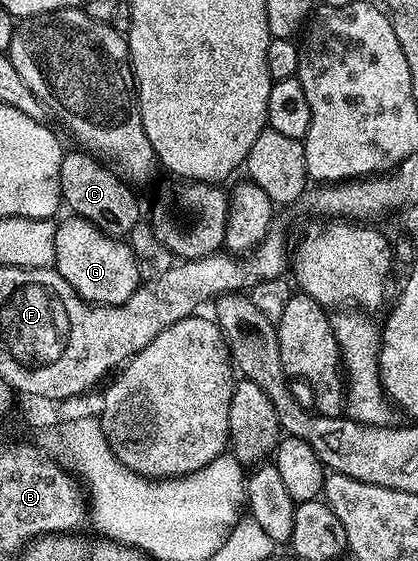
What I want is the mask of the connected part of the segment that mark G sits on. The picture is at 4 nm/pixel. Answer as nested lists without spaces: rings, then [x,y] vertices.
[[[68,217],[61,219],[55,233],[55,257],[53,267],[75,289],[75,293],[85,302],[99,307],[114,307],[131,293],[135,293],[143,279],[143,271],[139,266],[128,242],[115,239],[98,229],[94,223],[86,219]]]

